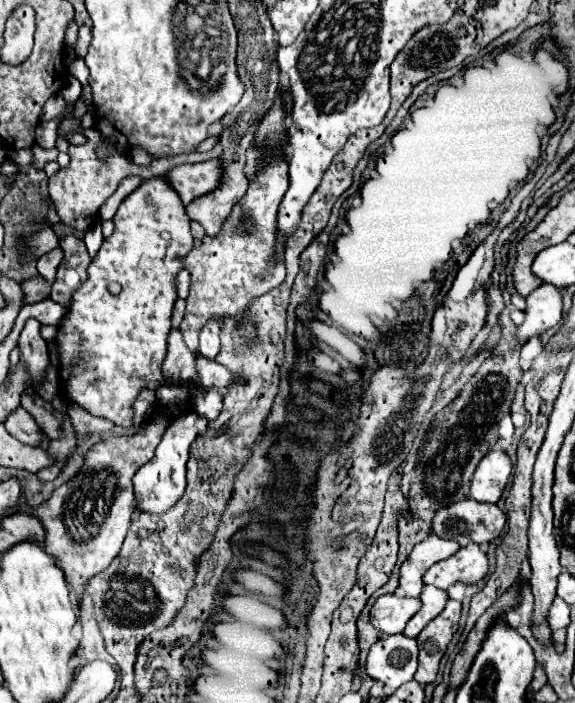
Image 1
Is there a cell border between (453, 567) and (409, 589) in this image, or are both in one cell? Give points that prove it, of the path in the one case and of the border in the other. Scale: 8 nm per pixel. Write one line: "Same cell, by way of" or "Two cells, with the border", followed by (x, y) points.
Two cells, with the border (425, 585), (423, 581), (424, 574), (434, 564), (447, 560), (451, 555), (454, 555), (461, 547)

